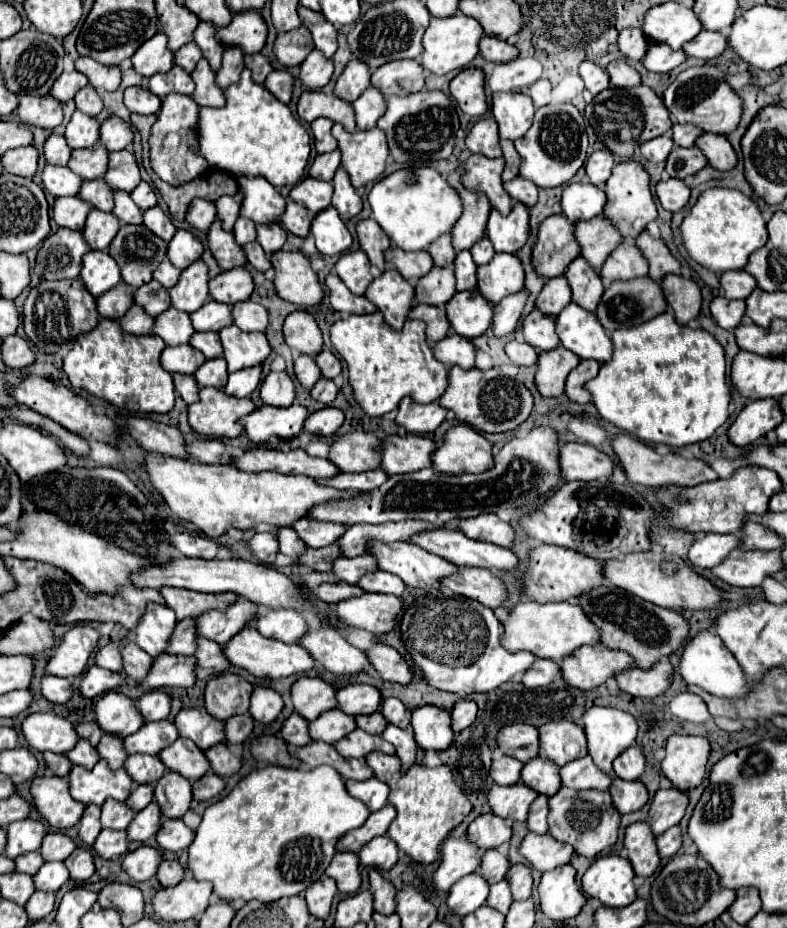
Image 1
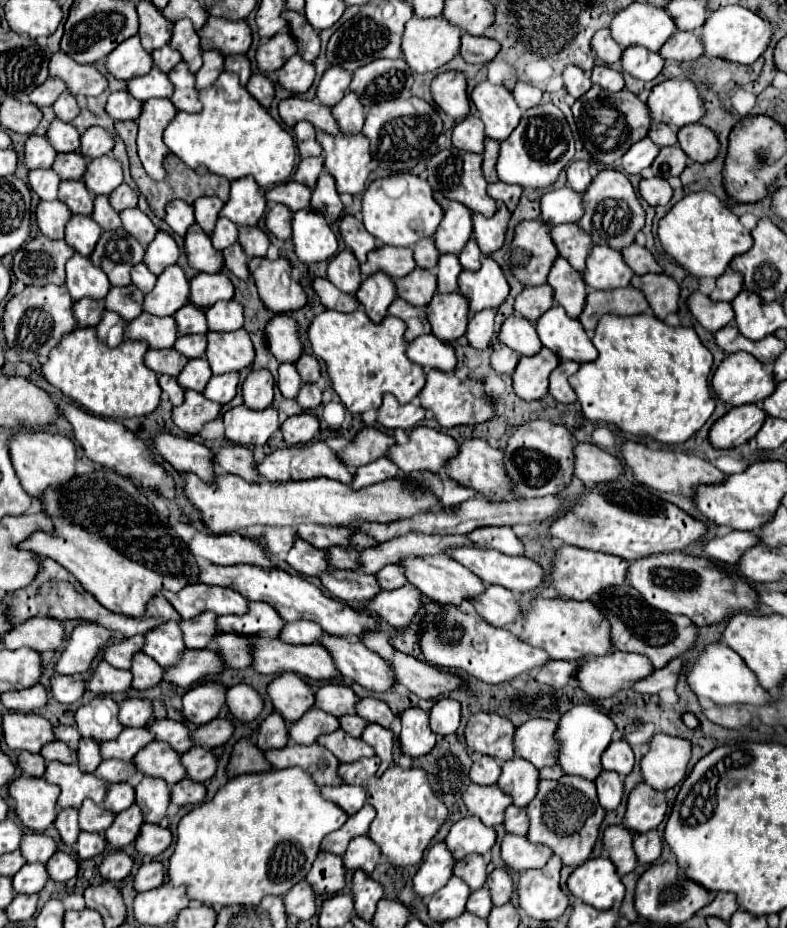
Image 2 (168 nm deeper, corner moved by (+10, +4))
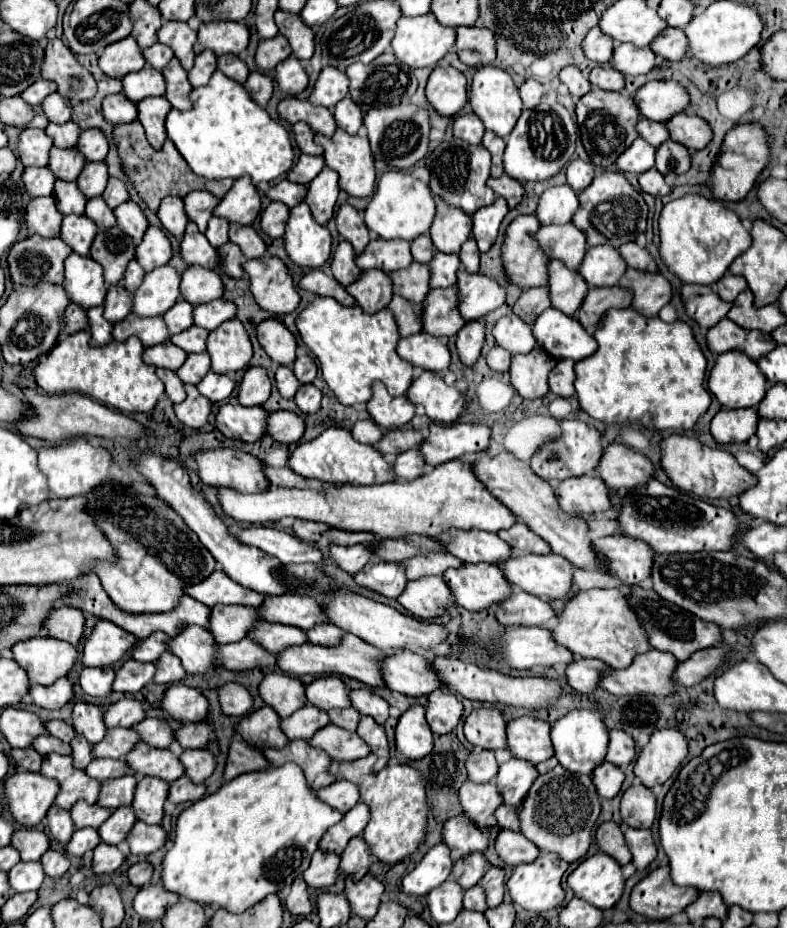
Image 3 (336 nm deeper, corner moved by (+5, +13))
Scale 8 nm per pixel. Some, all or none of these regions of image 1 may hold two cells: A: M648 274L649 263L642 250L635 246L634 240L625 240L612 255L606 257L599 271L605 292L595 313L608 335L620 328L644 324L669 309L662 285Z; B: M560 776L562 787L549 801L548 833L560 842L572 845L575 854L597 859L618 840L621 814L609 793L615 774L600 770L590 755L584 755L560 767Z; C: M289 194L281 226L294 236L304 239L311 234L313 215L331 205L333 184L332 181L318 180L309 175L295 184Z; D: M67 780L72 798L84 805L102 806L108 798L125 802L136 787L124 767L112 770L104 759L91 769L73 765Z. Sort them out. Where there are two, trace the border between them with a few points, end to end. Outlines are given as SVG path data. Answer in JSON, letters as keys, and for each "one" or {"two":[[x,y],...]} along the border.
{"A":{"two":[[646,276],[615,279],[605,287]]},"B":{"two":[[562,785],[577,790],[598,789],[601,792],[608,791]]},"C":{"two":[[289,199],[291,198],[301,203],[312,215]]},"D":"one"}

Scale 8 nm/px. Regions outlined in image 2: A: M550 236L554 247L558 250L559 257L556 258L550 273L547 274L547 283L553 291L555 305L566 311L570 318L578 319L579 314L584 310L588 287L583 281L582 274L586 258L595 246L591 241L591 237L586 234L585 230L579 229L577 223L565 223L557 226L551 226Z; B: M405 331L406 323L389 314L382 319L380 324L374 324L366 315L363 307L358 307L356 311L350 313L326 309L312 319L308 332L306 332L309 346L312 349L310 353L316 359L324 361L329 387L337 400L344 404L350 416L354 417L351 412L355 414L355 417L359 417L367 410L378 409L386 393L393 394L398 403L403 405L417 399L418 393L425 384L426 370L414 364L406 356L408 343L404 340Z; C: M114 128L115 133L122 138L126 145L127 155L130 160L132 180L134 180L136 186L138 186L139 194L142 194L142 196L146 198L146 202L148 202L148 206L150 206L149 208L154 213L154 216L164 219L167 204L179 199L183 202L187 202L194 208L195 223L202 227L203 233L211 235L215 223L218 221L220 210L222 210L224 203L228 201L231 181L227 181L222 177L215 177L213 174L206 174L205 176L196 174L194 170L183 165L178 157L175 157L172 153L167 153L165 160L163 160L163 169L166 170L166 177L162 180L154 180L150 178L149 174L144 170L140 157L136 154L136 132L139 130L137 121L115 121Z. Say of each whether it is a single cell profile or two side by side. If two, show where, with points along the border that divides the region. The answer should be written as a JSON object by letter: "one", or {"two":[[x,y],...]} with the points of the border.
{"A":{"two":[[559,257],[563,257],[580,272]]},"B":"one","C":{"two":[[224,202],[217,197],[203,195],[191,205]]}}

